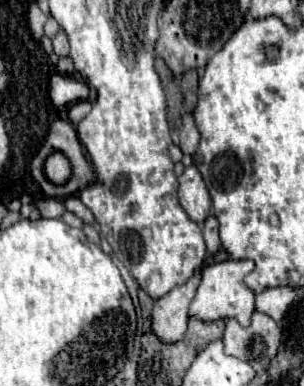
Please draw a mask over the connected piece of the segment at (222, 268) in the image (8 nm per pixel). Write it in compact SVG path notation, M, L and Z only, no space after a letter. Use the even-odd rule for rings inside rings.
M224 260L208 264L202 270L202 280L196 290L196 296L190 304L190 316L212 322L218 318L236 318L242 326L250 326L254 312L254 292L244 284L244 276L254 268L250 260Z

